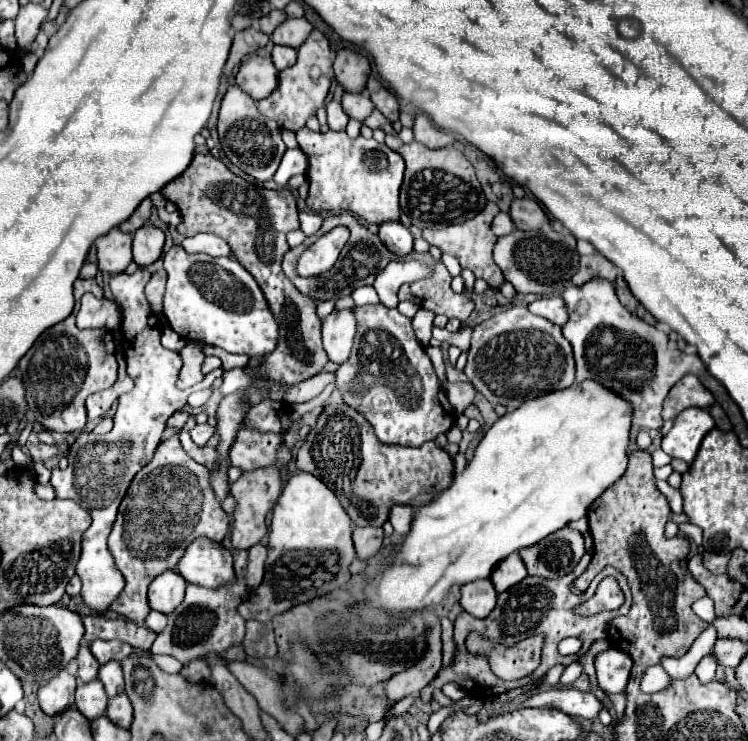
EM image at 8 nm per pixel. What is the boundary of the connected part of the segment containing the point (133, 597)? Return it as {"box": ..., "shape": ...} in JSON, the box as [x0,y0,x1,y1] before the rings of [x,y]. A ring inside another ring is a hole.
{"box":[109,435,229,625],"shape":[[[177,435],[161,441],[155,457],[135,475],[119,505],[117,521],[109,535],[109,551],[127,581],[123,593],[111,605],[113,611],[137,625],[145,625],[147,613],[151,611],[147,601],[147,587],[151,581],[157,575],[175,569],[187,545],[197,537],[209,537],[223,543],[229,535],[229,515],[221,509],[221,503],[211,489],[209,475],[211,471],[207,467],[185,453]],[[163,483],[169,483],[169,491],[165,491]]]}

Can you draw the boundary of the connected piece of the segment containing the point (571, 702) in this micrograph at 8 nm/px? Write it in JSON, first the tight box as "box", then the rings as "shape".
{"box":[523,687,603,719],"shape":[[[553,687],[525,697],[523,707],[555,707],[571,717],[597,719],[603,703],[589,691],[579,691],[573,687]]]}

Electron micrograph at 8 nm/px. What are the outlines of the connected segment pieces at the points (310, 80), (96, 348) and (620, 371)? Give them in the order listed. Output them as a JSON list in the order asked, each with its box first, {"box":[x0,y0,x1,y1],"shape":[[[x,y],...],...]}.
[{"box":[257,29,331,131],"shape":[[[313,29],[311,35],[307,37],[307,41],[299,47],[297,63],[279,73],[277,89],[269,97],[257,101],[259,113],[273,119],[273,121],[277,121],[277,125],[281,129],[289,129],[289,131],[301,129],[305,125],[305,121],[309,117],[313,117],[315,111],[319,107],[323,107],[323,103],[325,103],[325,97],[329,93],[329,85],[331,85],[329,67],[331,67],[329,41],[325,39],[325,35],[321,31]]]},{"box":[19,311,117,431],"shape":[[[75,311],[61,323],[49,327],[19,361],[27,389],[31,415],[49,431],[81,431],[87,423],[85,399],[95,391],[109,389],[117,379],[115,343],[107,329],[77,329]]]},{"box":[563,279,729,429],"shape":[[[591,279],[577,287],[569,283],[563,291],[569,307],[569,321],[563,325],[565,339],[573,345],[577,363],[577,381],[595,379],[613,389],[633,405],[633,425],[639,429],[661,429],[661,403],[669,389],[687,373],[697,375],[703,385],[715,395],[719,405],[729,399],[727,389],[709,375],[699,355],[687,355],[679,349],[667,349],[667,335],[629,313],[617,299],[615,287],[607,279]]]}]

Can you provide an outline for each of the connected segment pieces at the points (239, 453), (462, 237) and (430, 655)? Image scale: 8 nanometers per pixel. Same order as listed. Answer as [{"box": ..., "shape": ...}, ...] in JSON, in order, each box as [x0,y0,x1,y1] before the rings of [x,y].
[{"box":[229,421,281,471],"shape":[[[241,421],[235,441],[229,449],[229,461],[231,465],[241,467],[243,471],[269,467],[275,463],[275,451],[281,445],[281,441],[281,435],[255,433],[255,429],[247,429],[245,421]]]},{"box":[423,203,505,287],"shape":[[[487,203],[485,209],[477,217],[473,217],[471,221],[465,221],[465,223],[459,223],[459,225],[449,225],[449,227],[443,227],[443,229],[437,229],[437,231],[435,229],[425,229],[423,239],[429,245],[439,247],[443,253],[453,255],[463,269],[471,269],[475,273],[475,277],[485,279],[489,287],[499,287],[499,285],[505,283],[505,277],[503,277],[501,269],[495,265],[493,255],[491,255],[493,245],[497,241],[497,237],[491,233],[491,221],[499,211],[501,209],[495,203]]]},{"box":[387,625,443,703],"shape":[[[433,625],[431,629],[427,629],[427,649],[421,657],[421,661],[417,665],[413,665],[411,669],[397,673],[395,677],[391,677],[387,681],[387,697],[389,701],[397,703],[399,699],[407,697],[407,695],[417,695],[425,685],[429,685],[435,675],[441,669],[441,659],[443,659],[443,643],[441,643],[441,625]]]}]

